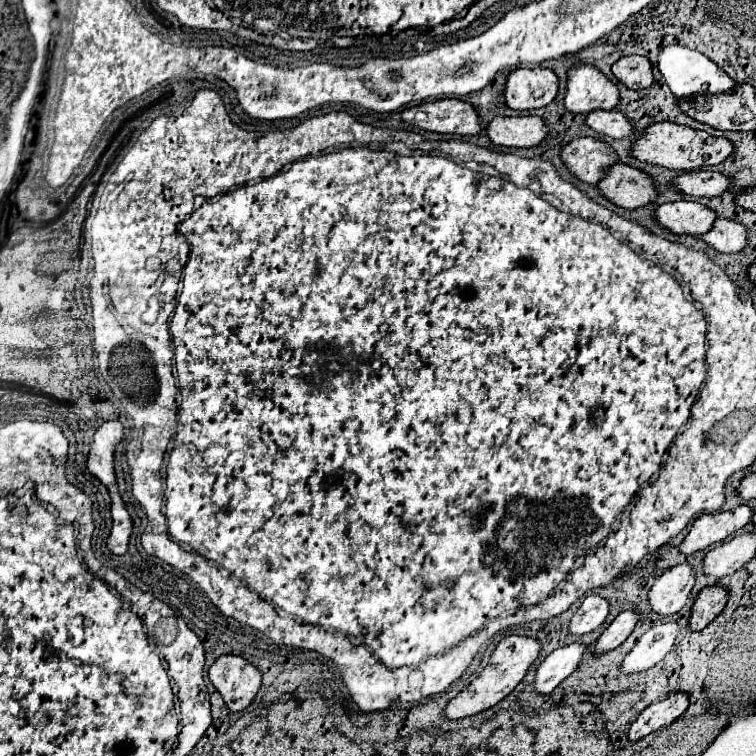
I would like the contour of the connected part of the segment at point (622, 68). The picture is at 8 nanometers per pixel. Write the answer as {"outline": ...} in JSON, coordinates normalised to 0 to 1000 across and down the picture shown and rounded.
{"outline":[[[824,74],[811,85],[811,98],[835,119],[848,119],[864,111],[864,85],[853,74]]]}

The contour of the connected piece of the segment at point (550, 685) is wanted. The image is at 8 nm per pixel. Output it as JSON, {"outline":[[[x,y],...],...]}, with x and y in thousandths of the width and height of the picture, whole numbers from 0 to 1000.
{"outline":[[[758,849],[753,854],[742,854],[731,860],[710,886],[708,913],[713,918],[726,918],[739,902],[745,902],[766,884],[774,860],[776,860],[776,852],[771,849]]]}

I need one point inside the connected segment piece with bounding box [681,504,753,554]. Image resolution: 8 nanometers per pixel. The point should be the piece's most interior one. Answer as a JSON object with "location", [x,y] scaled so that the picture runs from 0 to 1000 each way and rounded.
{"location":[939,698]}

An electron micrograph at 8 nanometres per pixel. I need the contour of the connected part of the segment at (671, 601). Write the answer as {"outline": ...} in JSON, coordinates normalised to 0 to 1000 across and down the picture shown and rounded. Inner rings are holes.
{"outline":[[[911,743],[896,746],[888,754],[877,757],[858,780],[858,796],[864,810],[874,815],[896,812],[906,802],[919,775],[919,765],[922,757]]]}

